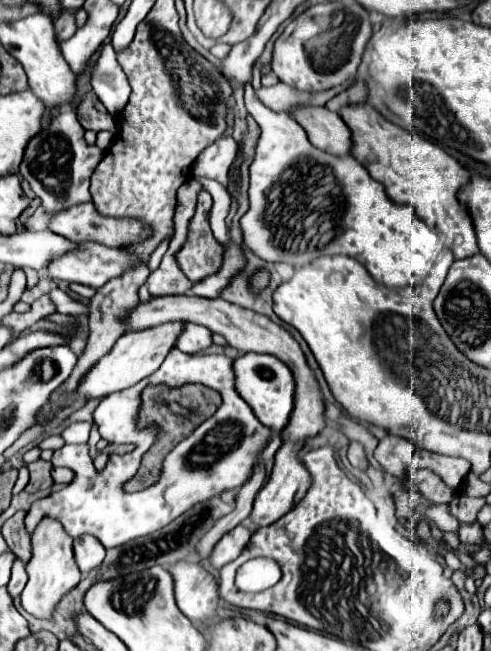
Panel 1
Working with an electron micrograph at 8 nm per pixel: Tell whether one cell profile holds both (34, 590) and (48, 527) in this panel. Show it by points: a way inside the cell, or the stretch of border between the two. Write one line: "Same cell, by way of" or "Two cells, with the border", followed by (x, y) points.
Same cell, by way of (45, 551)

